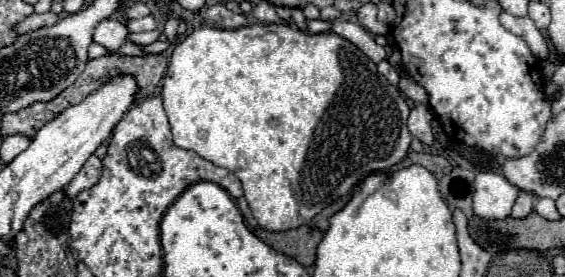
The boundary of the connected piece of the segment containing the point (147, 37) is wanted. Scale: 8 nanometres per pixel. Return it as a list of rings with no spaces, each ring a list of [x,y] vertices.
[[[157,28],[157,30],[151,30],[151,32],[139,32],[139,34],[129,34],[127,36],[127,40],[129,42],[135,42],[135,44],[141,44],[141,46],[145,46],[145,44],[151,44],[151,42],[155,42],[157,38],[159,38],[159,34],[163,32],[163,28]]]

